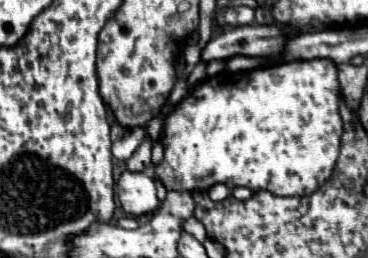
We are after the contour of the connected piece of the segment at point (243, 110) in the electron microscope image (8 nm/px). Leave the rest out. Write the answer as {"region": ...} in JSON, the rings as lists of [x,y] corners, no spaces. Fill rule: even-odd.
{"region":[[[326,59],[276,63],[246,73],[224,71],[208,77],[166,117],[164,135],[160,137],[164,161],[154,167],[154,173],[166,189],[190,193],[224,183],[228,187],[242,185],[252,191],[266,189],[274,195],[310,195],[328,181],[340,153],[342,119],[338,115],[338,93],[338,69],[334,61]]]}

